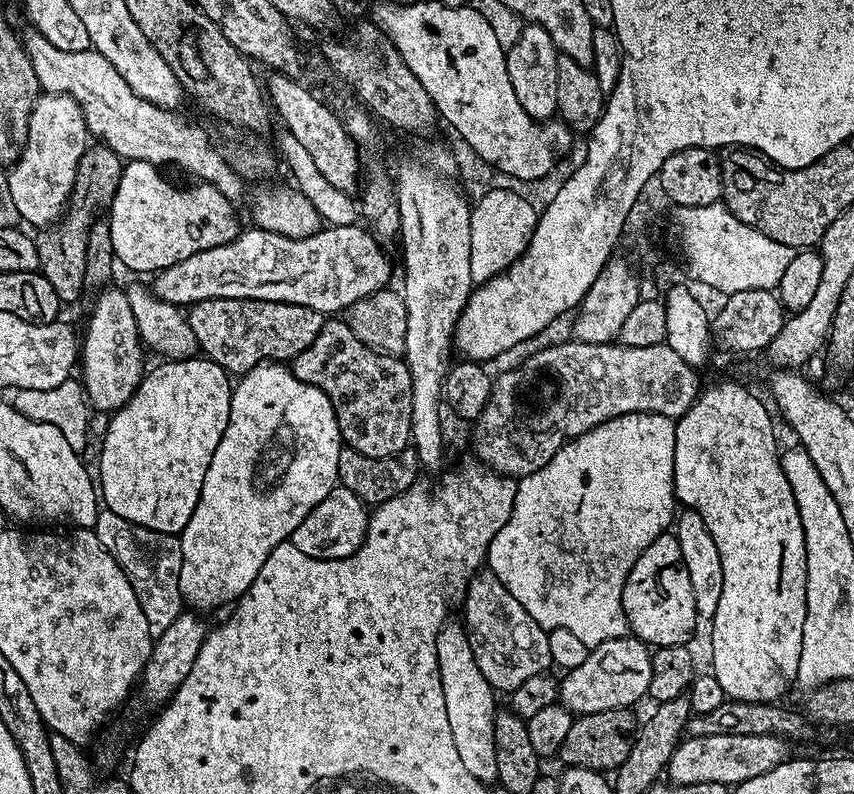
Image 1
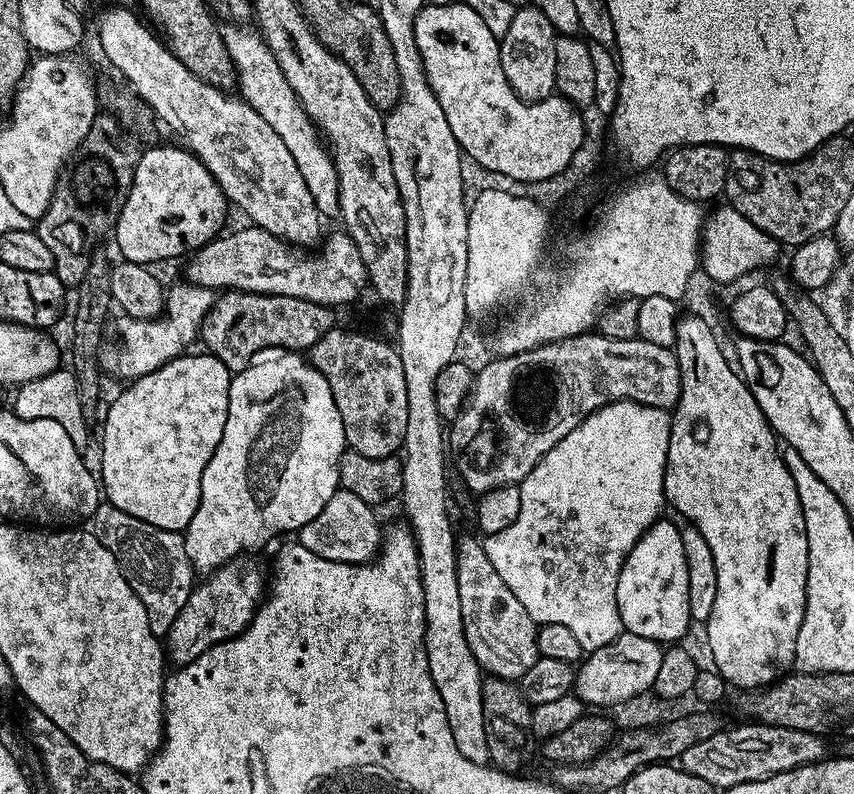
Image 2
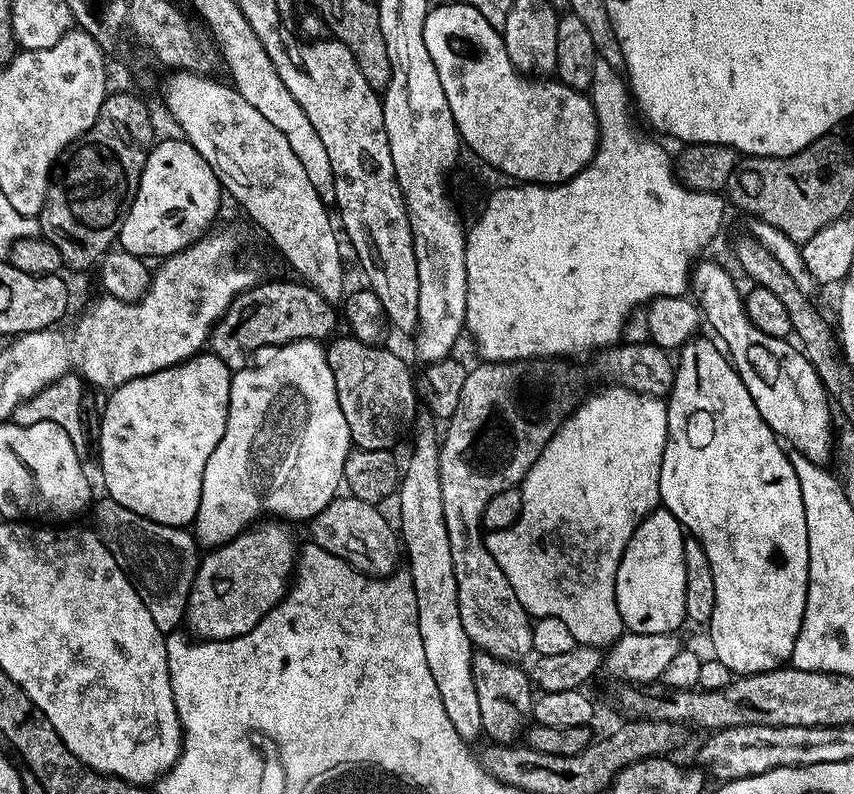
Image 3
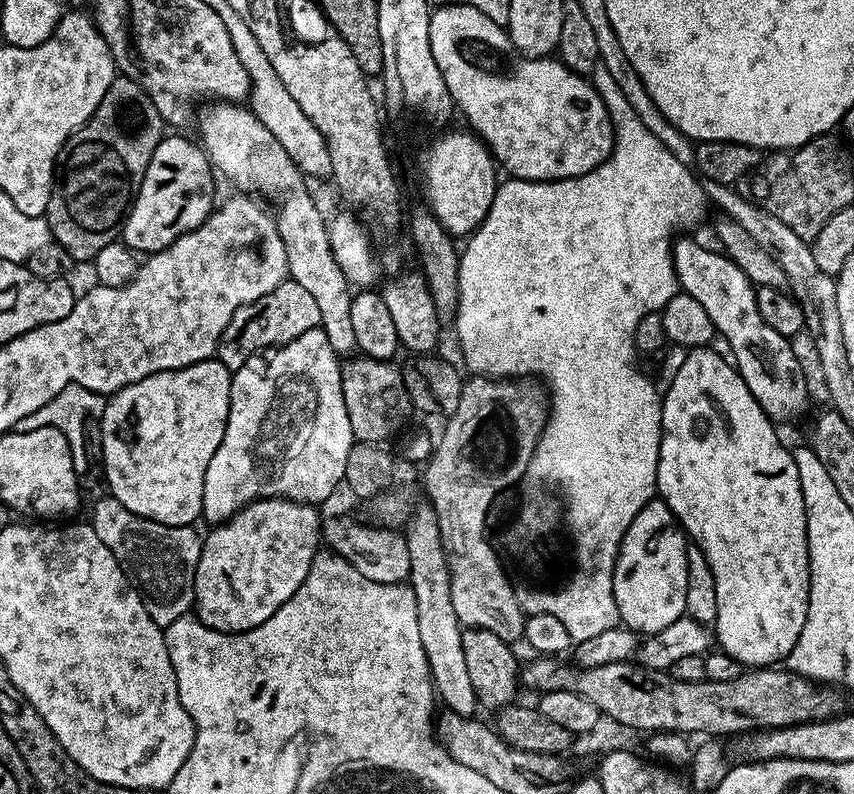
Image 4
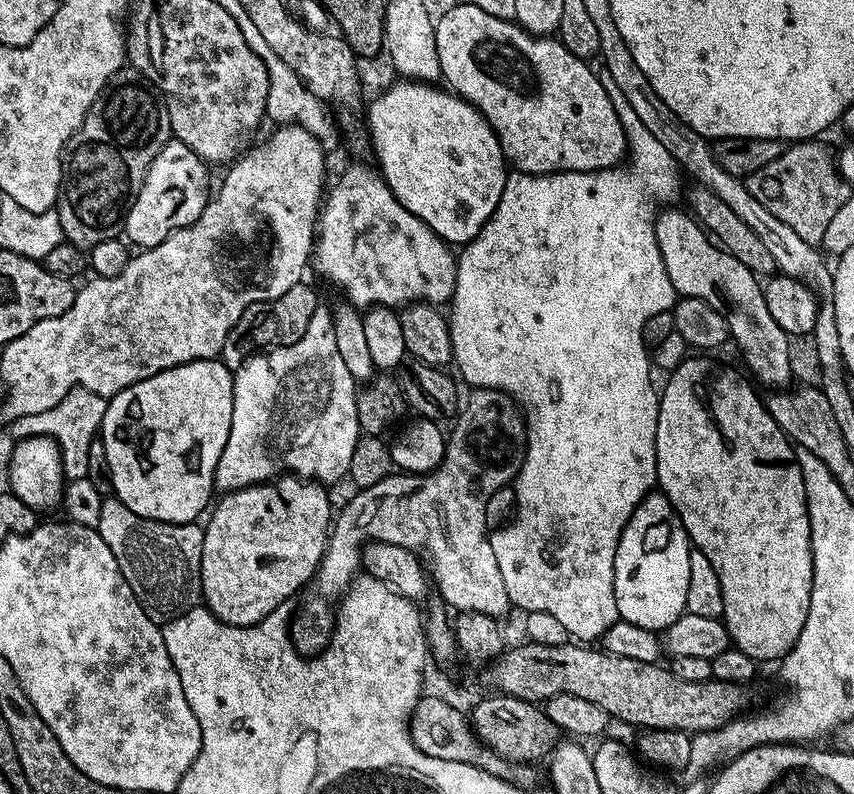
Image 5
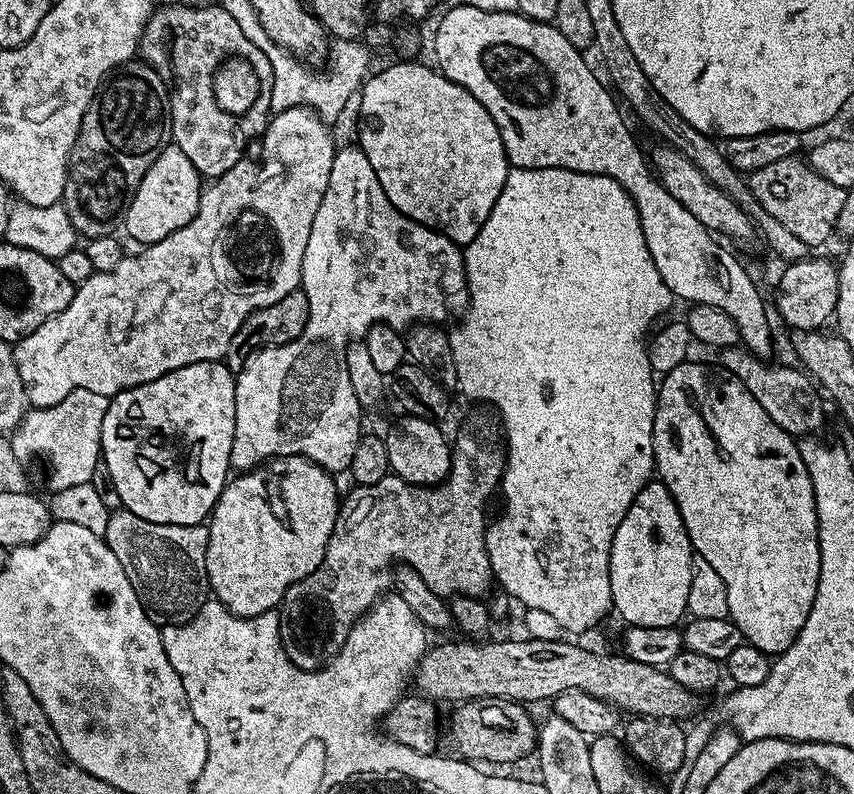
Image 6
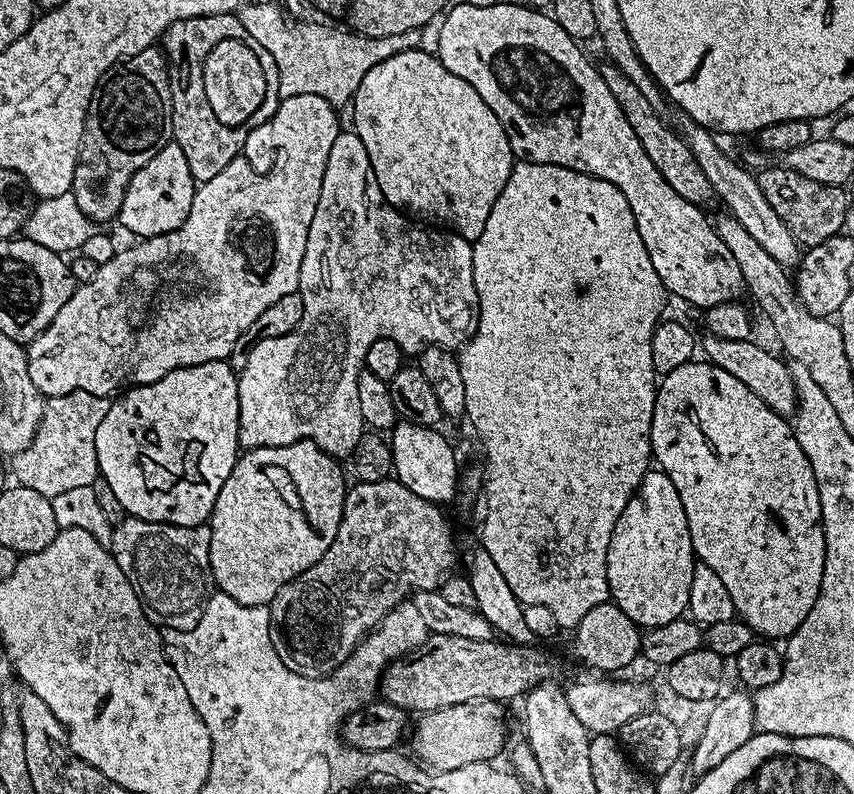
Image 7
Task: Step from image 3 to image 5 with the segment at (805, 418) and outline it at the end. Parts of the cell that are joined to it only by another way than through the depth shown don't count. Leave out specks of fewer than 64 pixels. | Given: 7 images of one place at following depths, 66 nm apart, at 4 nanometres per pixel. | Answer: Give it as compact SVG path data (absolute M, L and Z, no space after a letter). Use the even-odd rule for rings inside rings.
M676 206L669 207L657 215L654 223L658 250L662 254L662 262L666 262L666 274L670 274L674 290L681 297L702 298L702 302L724 313L731 343L736 343L745 366L762 383L769 384L769 389L780 390L791 385L790 337L784 333L782 326L778 326L778 322L774 322L766 306L761 281L756 281L759 280L757 273L725 252L687 211L679 212Z

